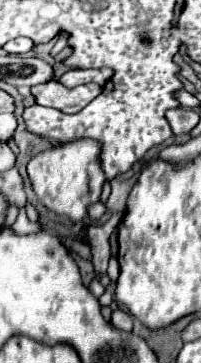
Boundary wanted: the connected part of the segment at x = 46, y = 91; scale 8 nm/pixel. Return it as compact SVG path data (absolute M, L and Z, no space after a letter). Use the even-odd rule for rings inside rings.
M51 79L49 83L33 87L33 93L37 93L37 103L45 107L55 107L63 113L75 113L75 111L81 111L91 99L95 99L101 93L101 85L85 83L85 85L67 89L61 81Z

